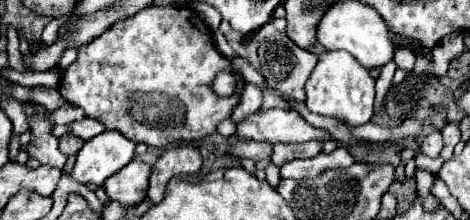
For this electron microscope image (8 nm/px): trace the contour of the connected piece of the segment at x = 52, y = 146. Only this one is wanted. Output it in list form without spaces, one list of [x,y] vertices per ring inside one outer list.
[[[32,114],[30,130],[32,140],[28,144],[28,154],[40,160],[40,164],[62,170],[66,164],[66,156],[58,150],[58,138],[50,134],[50,124],[42,120],[42,114]]]

